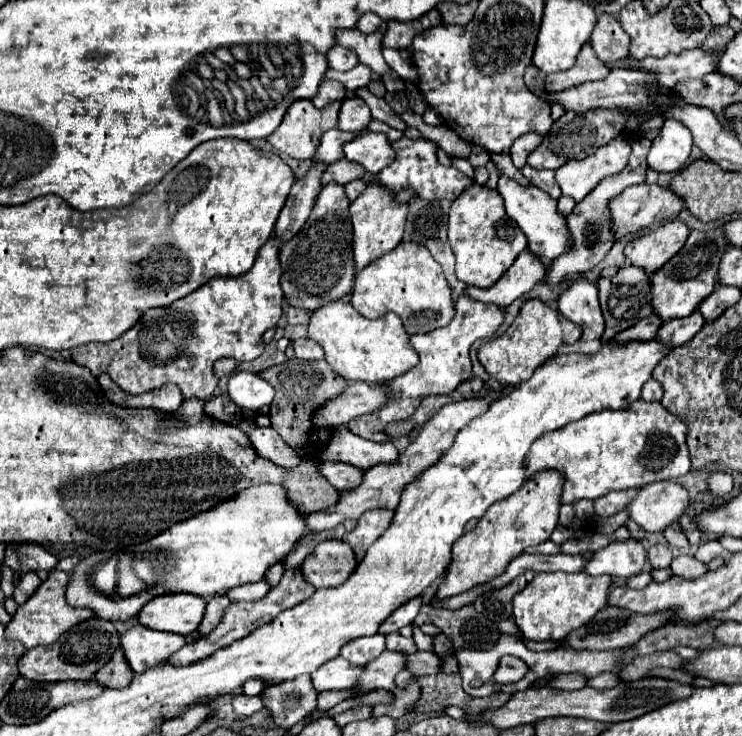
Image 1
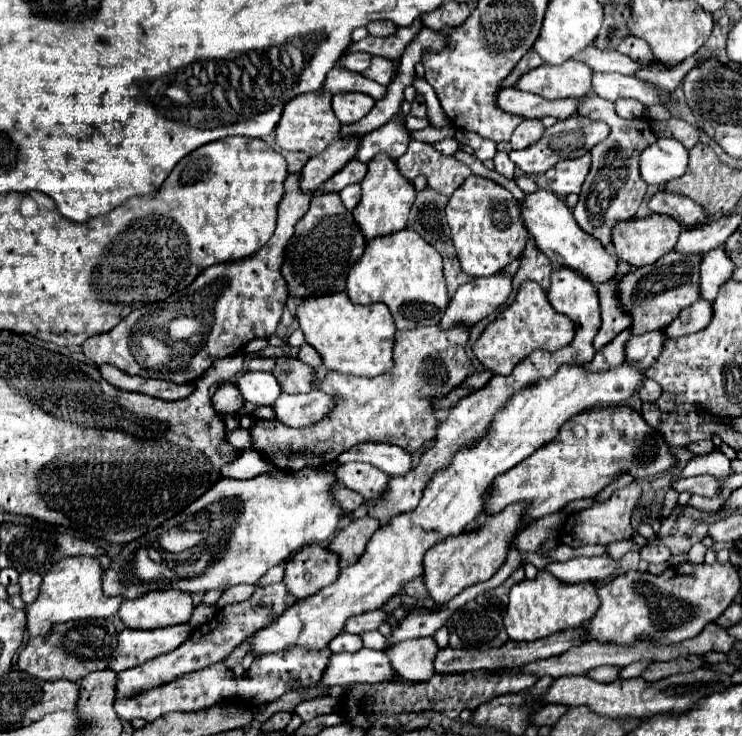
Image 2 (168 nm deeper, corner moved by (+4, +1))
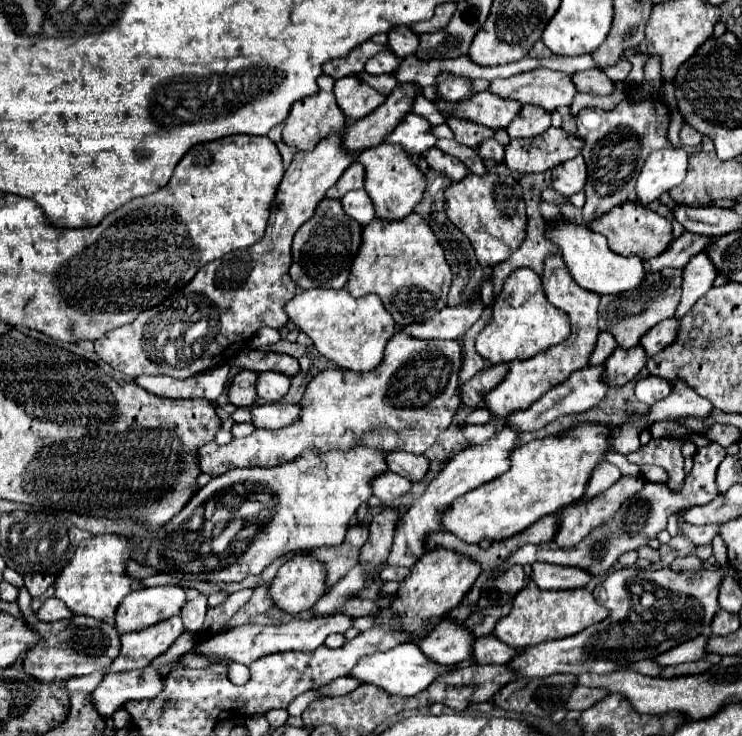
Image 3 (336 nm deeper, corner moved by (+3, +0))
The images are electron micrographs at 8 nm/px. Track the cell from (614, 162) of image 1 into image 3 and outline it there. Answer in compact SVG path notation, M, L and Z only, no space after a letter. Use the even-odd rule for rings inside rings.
M577 155L571 161L565 161L561 165L557 165L553 169L551 175L551 187L561 193L563 197L569 197L573 193L579 193L585 185L587 179L587 167L585 167L585 159L581 155Z

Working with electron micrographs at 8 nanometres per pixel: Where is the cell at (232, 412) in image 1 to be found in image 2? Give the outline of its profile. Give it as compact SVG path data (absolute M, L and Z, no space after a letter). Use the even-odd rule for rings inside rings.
M226 382L216 390L212 404L214 404L216 412L232 414L232 412L238 412L244 406L244 398L240 396L240 390L236 388L234 382Z

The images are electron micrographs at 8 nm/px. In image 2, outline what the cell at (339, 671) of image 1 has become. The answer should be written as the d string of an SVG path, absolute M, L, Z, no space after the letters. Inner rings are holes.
M360 648L354 654L332 654L330 664L322 676L322 684L326 686L342 686L346 688L352 682L364 684L380 684L380 682L396 682L398 674L390 666L386 652Z

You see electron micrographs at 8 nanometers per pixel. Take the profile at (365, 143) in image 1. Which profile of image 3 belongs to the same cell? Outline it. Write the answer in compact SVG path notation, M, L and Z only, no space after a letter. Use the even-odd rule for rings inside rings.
M407 113L405 119L385 137L385 143L399 143L409 157L417 157L425 149L431 149L435 141L437 137L431 133L431 125L415 113Z

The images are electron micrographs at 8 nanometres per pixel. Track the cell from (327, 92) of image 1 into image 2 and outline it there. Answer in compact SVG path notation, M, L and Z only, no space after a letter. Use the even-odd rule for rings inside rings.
M334 66L332 72L326 76L324 90L338 94L338 92L364 92L374 100L380 100L386 94L386 86L380 86L374 80L368 80L360 72L348 72L346 68Z

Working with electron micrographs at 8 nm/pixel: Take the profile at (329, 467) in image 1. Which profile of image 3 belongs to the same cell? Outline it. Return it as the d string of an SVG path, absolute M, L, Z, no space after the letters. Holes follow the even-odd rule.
M383 471L371 481L371 489L373 489L373 495L383 501L383 505L389 505L397 497L405 495L411 489L411 483L393 471Z

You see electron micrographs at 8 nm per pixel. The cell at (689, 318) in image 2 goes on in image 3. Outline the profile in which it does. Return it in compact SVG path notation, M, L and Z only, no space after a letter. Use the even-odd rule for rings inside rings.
M675 317L661 321L661 325L655 325L653 329L649 329L649 333L645 333L645 337L641 339L641 347L647 349L645 353L649 353L649 357L659 353L661 347L671 345L677 339L679 327L681 327L681 321Z

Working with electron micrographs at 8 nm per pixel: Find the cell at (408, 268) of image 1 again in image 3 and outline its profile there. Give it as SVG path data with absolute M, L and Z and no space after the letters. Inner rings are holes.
M411 213L401 221L375 219L365 225L365 245L353 261L347 291L353 297L375 293L399 327L427 321L447 307L451 269L445 261L439 241L433 237L423 217Z

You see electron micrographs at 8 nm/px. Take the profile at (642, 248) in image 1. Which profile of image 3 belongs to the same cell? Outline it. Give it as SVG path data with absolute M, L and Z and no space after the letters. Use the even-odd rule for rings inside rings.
M625 201L625 205L617 205L617 209L611 209L609 213L605 213L605 217L599 217L589 227L593 231L605 235L611 251L615 251L617 255L623 255L623 257L637 255L643 261L657 257L673 241L673 225L667 217L663 217L647 207L641 207L639 203L631 203L631 201Z

